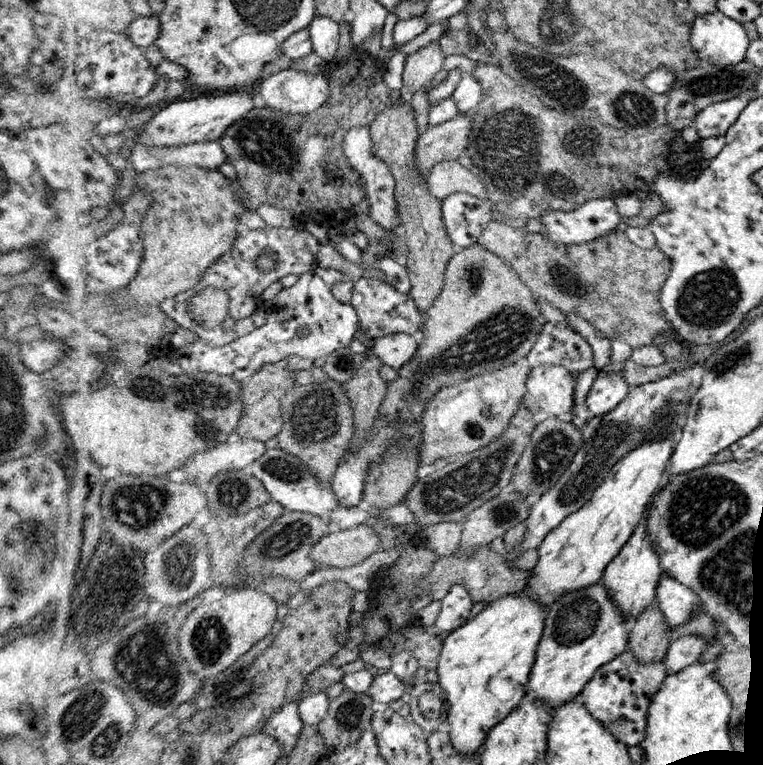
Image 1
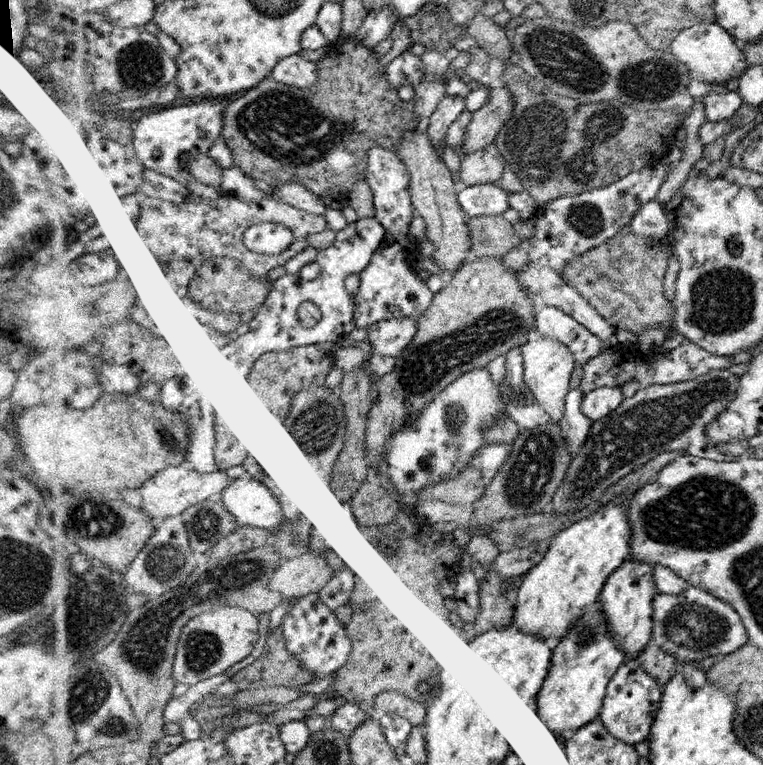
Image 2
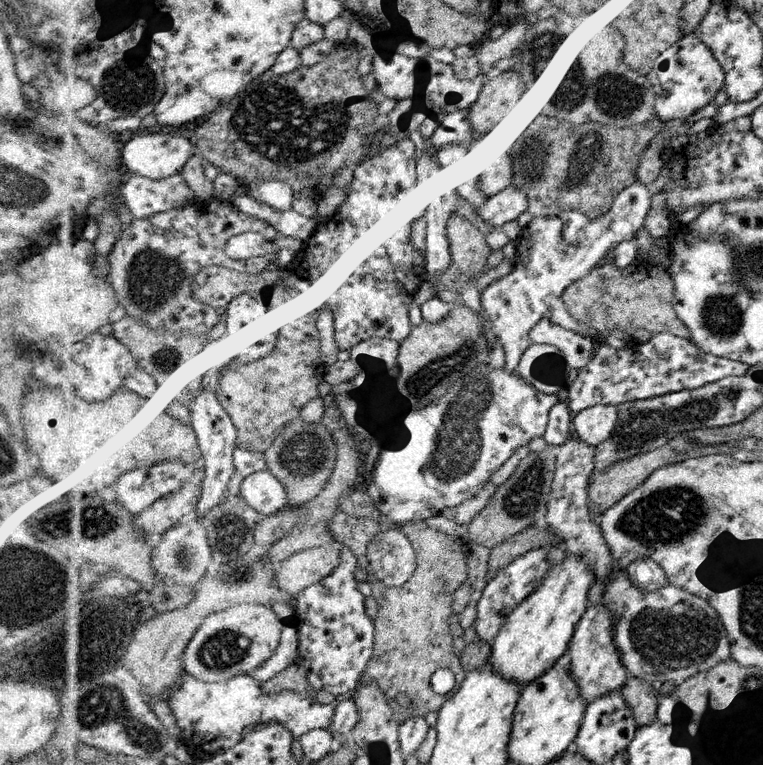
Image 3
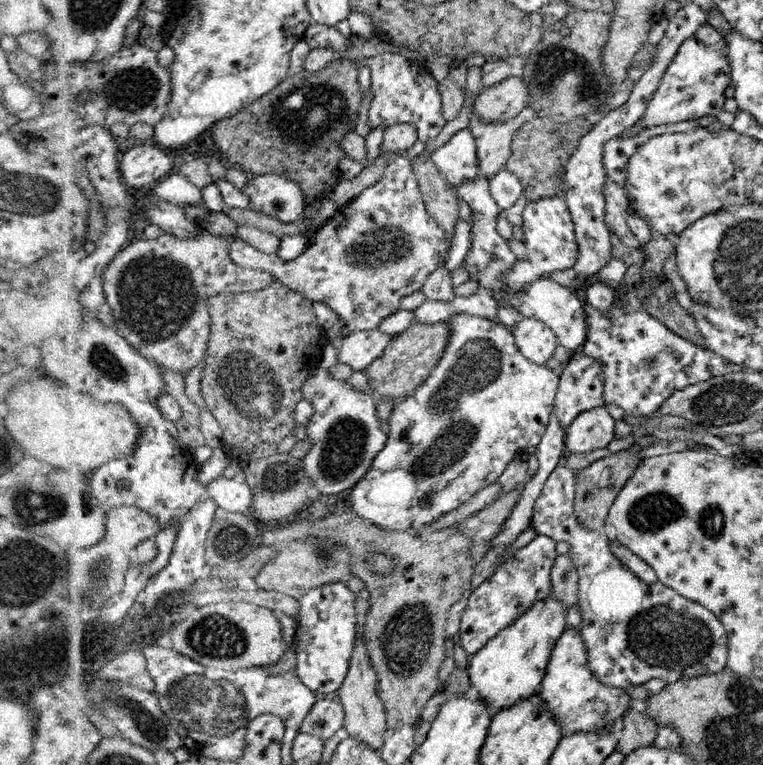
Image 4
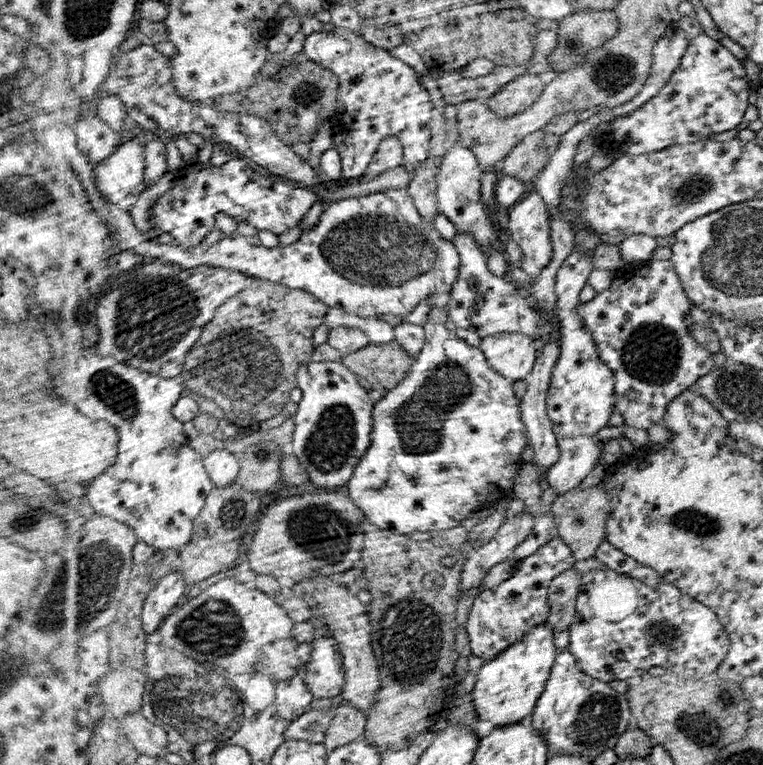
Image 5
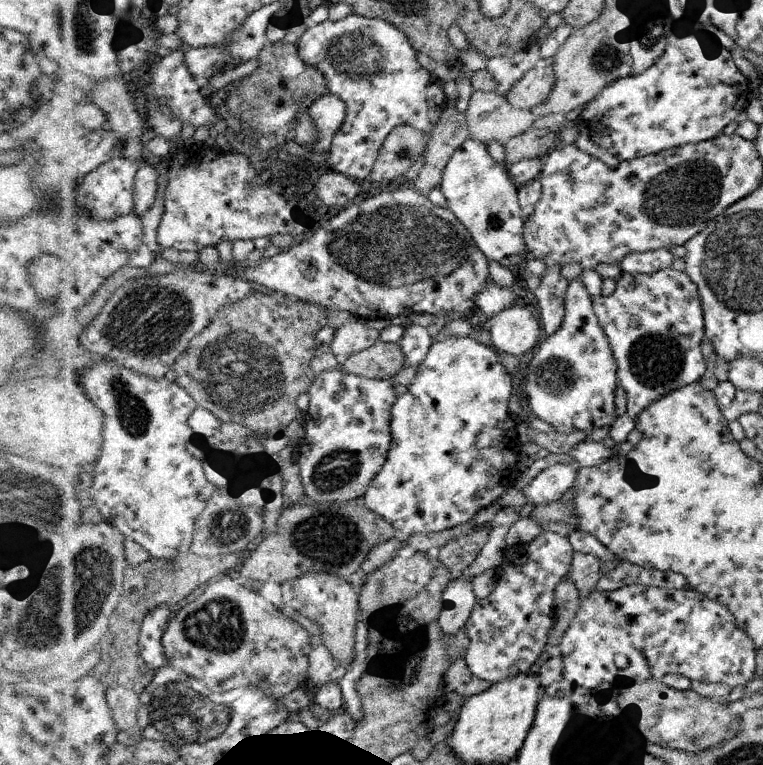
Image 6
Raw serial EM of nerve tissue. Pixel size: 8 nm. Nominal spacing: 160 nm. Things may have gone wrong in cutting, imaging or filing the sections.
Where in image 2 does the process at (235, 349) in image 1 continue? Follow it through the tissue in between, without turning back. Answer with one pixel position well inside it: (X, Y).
(278, 328)

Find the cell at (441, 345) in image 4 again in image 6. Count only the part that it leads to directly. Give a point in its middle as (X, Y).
(382, 361)

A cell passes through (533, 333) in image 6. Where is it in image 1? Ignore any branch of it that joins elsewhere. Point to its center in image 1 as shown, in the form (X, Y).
(553, 388)

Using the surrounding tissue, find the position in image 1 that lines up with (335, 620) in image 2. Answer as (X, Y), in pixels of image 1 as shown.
(353, 598)

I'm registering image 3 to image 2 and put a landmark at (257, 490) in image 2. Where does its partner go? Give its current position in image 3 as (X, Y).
(279, 479)

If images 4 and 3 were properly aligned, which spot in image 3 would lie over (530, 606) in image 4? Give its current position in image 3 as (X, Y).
(535, 611)

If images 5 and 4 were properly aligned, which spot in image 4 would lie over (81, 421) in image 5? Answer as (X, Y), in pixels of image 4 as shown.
(80, 400)

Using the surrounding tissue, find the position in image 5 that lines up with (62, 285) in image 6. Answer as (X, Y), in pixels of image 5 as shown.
(63, 306)

